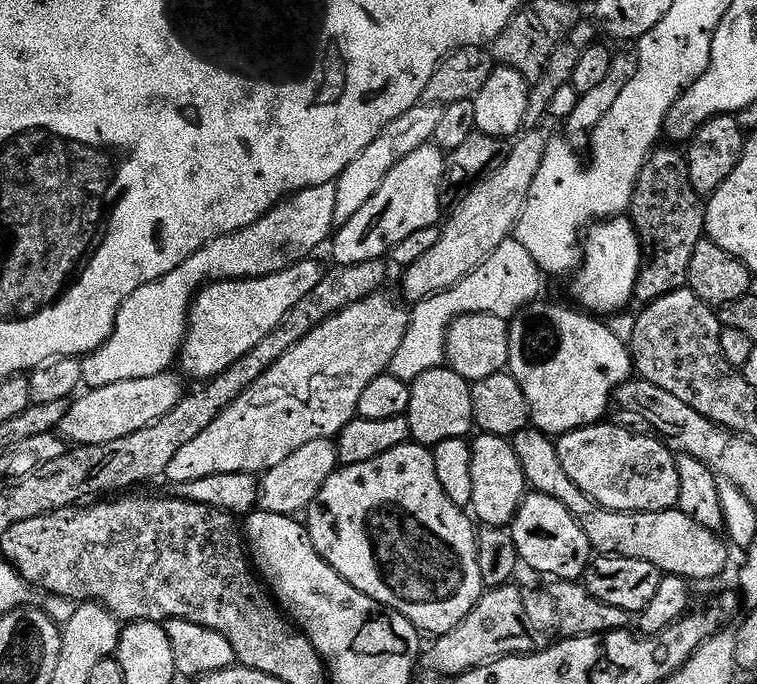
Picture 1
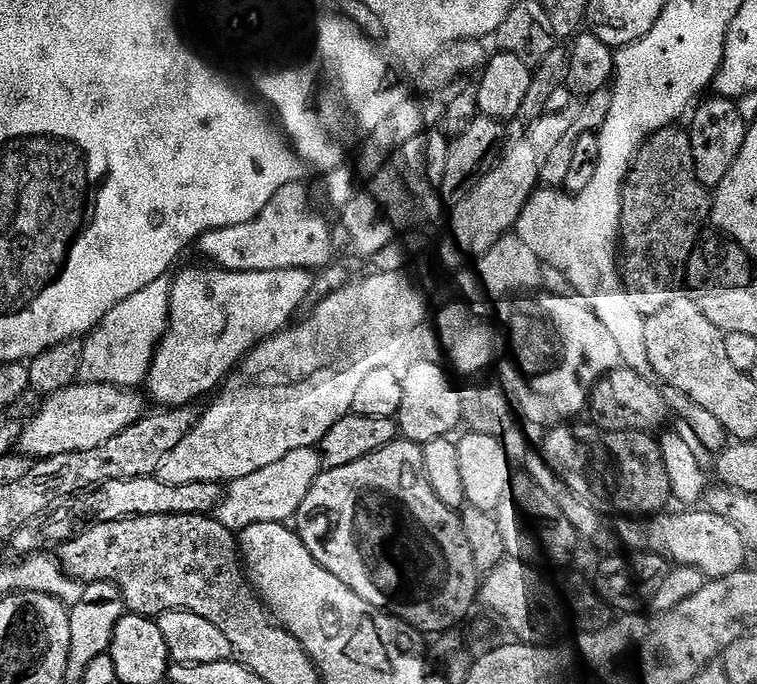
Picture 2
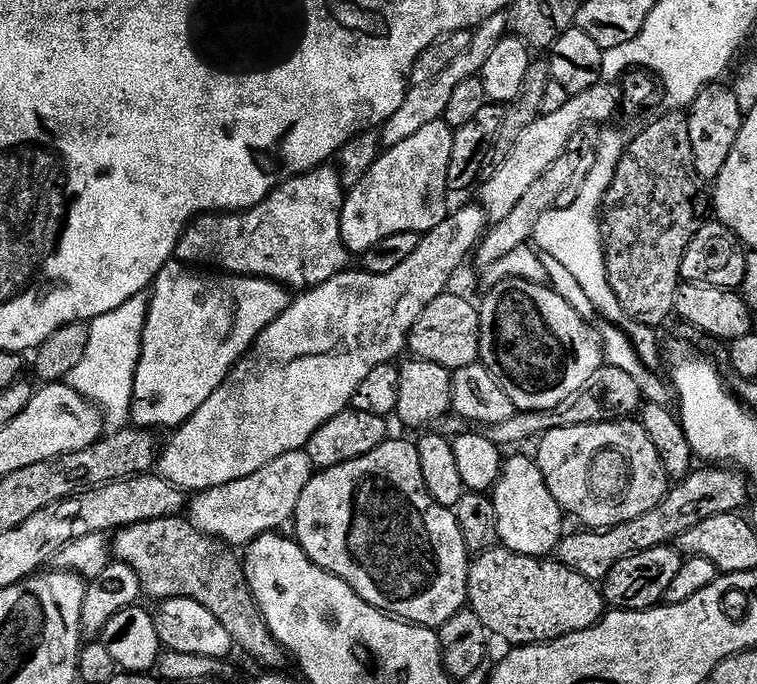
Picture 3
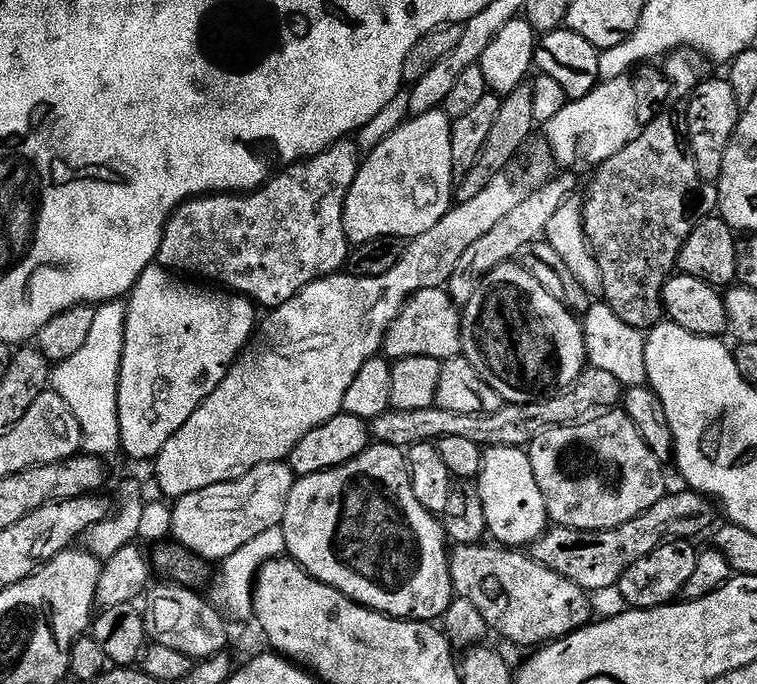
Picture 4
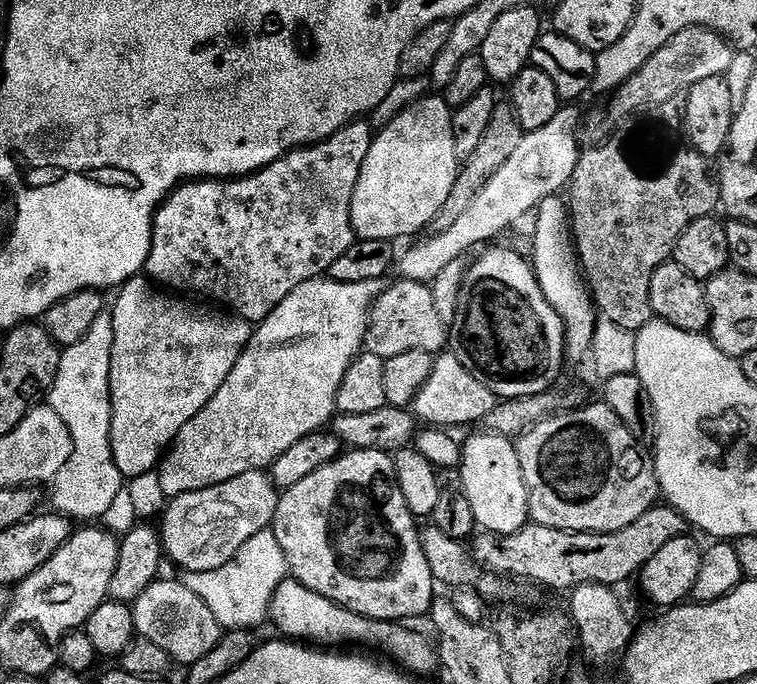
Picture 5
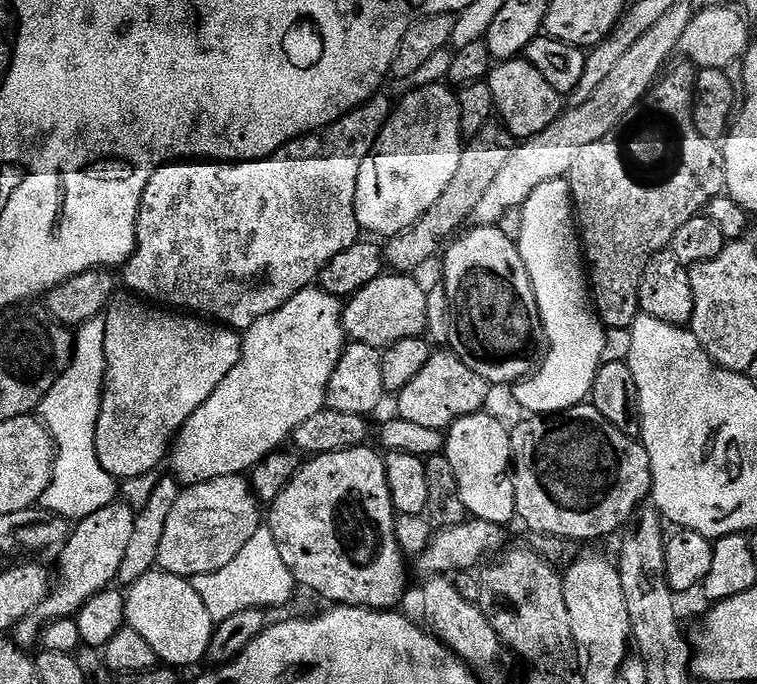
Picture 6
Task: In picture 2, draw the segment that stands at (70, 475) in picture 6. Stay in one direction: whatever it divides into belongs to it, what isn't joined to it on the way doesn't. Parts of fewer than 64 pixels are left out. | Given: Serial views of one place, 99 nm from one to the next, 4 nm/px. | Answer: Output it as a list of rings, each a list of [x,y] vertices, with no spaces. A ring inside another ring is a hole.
[[[163,276],[138,290],[138,294],[130,294],[126,302],[118,302],[118,306],[114,306],[114,310],[110,310],[110,314],[87,333],[80,380],[86,384],[112,384],[125,390],[139,389],[148,379],[152,359],[156,357],[156,346],[168,329],[169,295],[170,280]]]

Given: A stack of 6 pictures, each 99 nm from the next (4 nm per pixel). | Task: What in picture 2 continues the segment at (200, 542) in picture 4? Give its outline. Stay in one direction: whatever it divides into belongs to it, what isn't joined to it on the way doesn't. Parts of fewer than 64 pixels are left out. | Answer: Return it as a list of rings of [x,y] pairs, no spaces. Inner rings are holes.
[[[316,448],[290,450],[286,458],[257,470],[255,474],[246,474],[246,478],[231,481],[220,507],[214,513],[215,519],[220,520],[222,526],[229,528],[233,534],[239,534],[246,526],[258,522],[283,524],[291,521],[302,502],[306,502],[306,494],[310,494],[310,486],[314,486],[321,471],[320,454]]]

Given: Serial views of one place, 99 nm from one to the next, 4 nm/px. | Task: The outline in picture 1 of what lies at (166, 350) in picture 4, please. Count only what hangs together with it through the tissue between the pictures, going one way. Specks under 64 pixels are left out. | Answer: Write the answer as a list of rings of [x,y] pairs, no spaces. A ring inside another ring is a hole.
[[[309,258],[269,276],[253,280],[213,280],[204,285],[188,311],[188,332],[178,357],[179,367],[184,367],[183,375],[193,376],[196,382],[207,382],[234,366],[234,362],[250,354],[310,290],[318,287],[325,271],[325,265],[320,265],[316,258]]]

